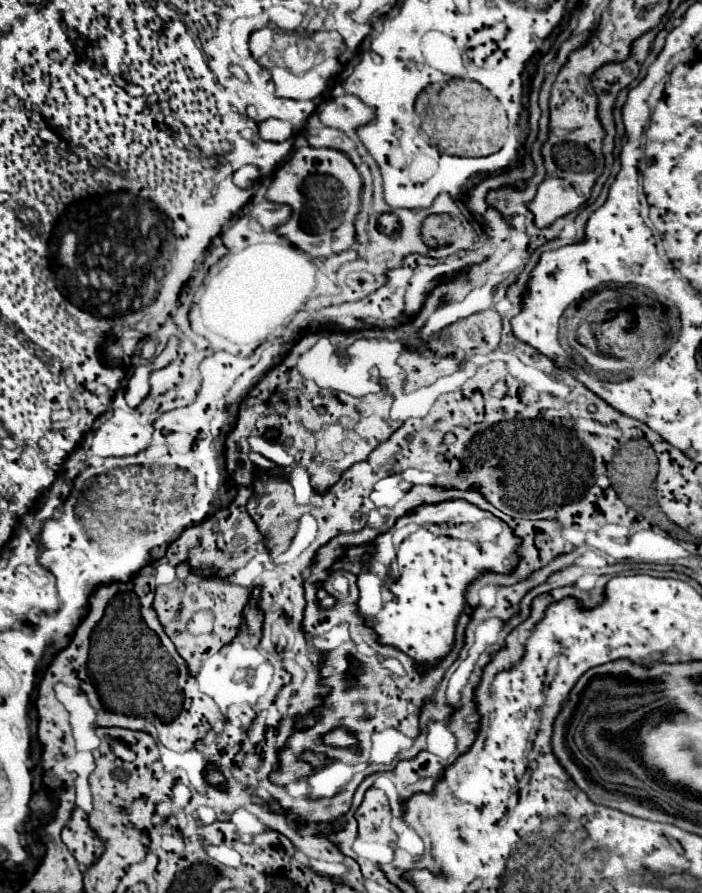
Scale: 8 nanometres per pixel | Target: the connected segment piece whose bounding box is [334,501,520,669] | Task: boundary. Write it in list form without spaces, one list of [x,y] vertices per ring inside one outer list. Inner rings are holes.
[[[450,501],[450,503],[438,503],[438,505],[422,505],[418,507],[412,515],[402,517],[396,521],[394,527],[406,527],[410,523],[416,523],[418,529],[408,535],[398,547],[394,547],[392,543],[392,533],[380,535],[376,545],[364,545],[364,547],[348,547],[346,549],[346,557],[340,559],[334,569],[346,569],[352,571],[354,575],[358,575],[358,587],[360,587],[360,615],[366,617],[366,623],[372,625],[378,633],[378,641],[384,645],[394,645],[400,651],[404,651],[406,655],[410,655],[416,663],[418,669],[426,667],[426,665],[436,665],[450,649],[454,643],[454,627],[456,621],[464,609],[464,591],[468,587],[468,583],[472,579],[476,579],[480,573],[484,571],[494,571],[494,573],[510,573],[516,565],[516,549],[520,545],[520,539],[516,539],[510,529],[504,525],[502,531],[504,535],[498,535],[496,543],[482,543],[480,547],[476,547],[470,541],[460,541],[460,539],[452,539],[452,537],[438,537],[434,533],[430,533],[424,525],[426,523],[434,523],[440,527],[450,527],[450,525],[460,525],[466,523],[466,517],[482,517],[484,511],[480,511],[478,507],[466,503],[466,501]],[[370,553],[374,557],[374,561],[382,561],[382,563],[396,563],[398,565],[398,577],[388,581],[382,581],[376,577],[376,573],[372,571],[364,571],[362,569],[362,555]]]

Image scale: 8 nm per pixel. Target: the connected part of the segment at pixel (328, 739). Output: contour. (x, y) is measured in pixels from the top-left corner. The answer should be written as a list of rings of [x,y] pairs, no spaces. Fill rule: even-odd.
[[[340,727],[340,729],[332,731],[332,733],[328,733],[324,737],[324,743],[326,745],[334,745],[334,747],[352,747],[352,745],[356,745],[356,737]]]

